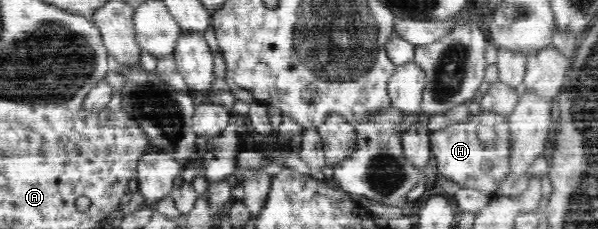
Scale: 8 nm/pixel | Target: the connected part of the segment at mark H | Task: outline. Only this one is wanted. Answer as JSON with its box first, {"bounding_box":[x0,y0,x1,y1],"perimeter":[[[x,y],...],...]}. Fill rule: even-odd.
{"bounding_box":[429,110,511,195],"perimeter":[[[476,110],[473,115],[460,123],[449,123],[446,129],[432,131],[429,135],[431,151],[437,161],[437,168],[440,175],[451,179],[464,189],[480,189],[491,195],[497,195],[498,183],[506,179],[510,172],[511,144],[510,124],[508,118],[494,112]],[[478,127],[492,127],[496,137],[492,143],[483,143],[478,138]],[[490,161],[490,169],[484,171],[482,163]]]}

